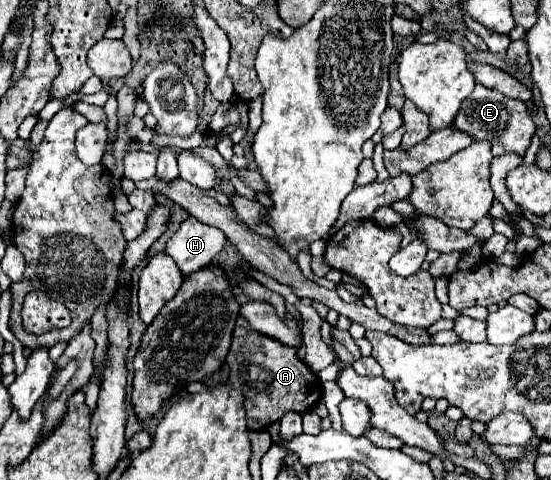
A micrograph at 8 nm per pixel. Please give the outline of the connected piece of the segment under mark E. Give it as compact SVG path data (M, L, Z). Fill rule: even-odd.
M475 84L475 90L465 98L465 104L461 104L461 112L457 112L457 120L453 122L453 128L469 136L475 136L475 142L489 138L493 156L503 156L511 152L525 154L527 146L531 144L531 136L535 134L535 122L525 102L507 98L501 92L489 90L481 84Z

